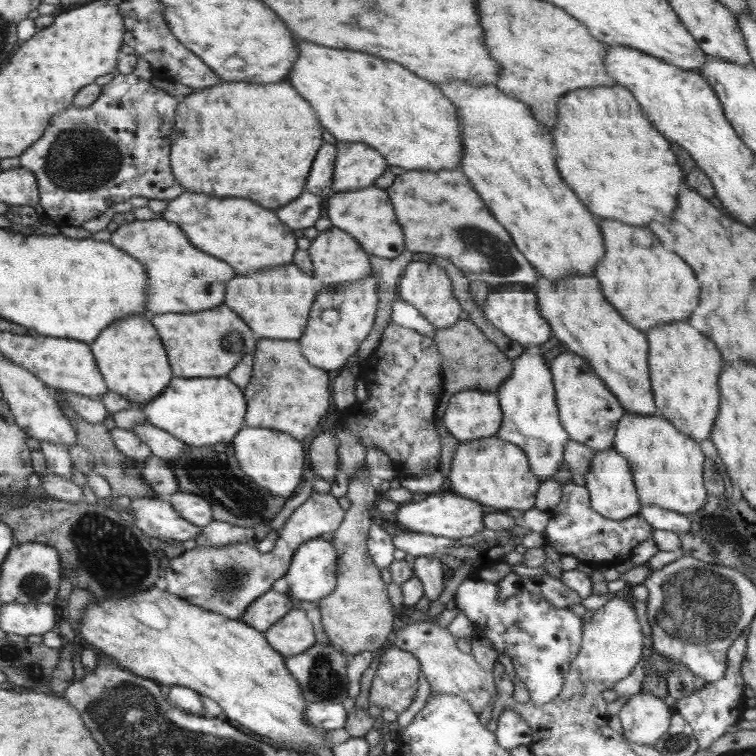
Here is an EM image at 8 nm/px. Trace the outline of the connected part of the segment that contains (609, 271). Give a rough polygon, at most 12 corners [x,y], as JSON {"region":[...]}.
{"region":[[602,220],[596,278],[640,330],[698,306],[692,268],[640,226]]}

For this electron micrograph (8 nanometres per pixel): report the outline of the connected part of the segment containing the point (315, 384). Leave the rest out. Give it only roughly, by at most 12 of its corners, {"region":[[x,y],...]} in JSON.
{"region":[[261,338],[246,426],[306,440],[330,406],[328,372],[297,340]]}

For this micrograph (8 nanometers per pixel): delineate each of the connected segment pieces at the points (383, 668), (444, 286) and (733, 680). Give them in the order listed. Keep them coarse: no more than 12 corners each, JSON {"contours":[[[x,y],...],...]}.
{"contours":[[[386,648],[370,704],[401,714],[416,697],[421,664]],[[413,261],[398,298],[437,329],[457,324],[462,308],[452,279],[436,264]],[[747,638],[728,652],[721,681],[676,700],[700,750],[712,746],[744,708]]]}

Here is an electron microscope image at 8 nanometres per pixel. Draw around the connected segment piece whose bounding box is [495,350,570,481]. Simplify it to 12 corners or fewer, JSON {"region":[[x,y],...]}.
{"region":[[524,350],[497,392],[506,422],[495,436],[522,447],[545,481],[564,464],[544,357]]}

